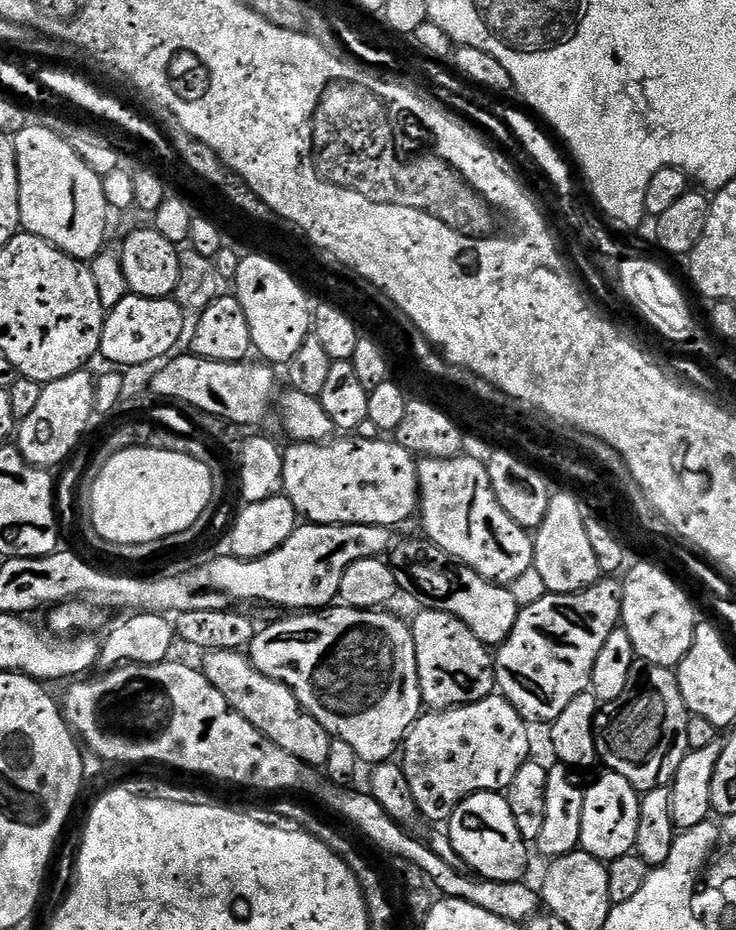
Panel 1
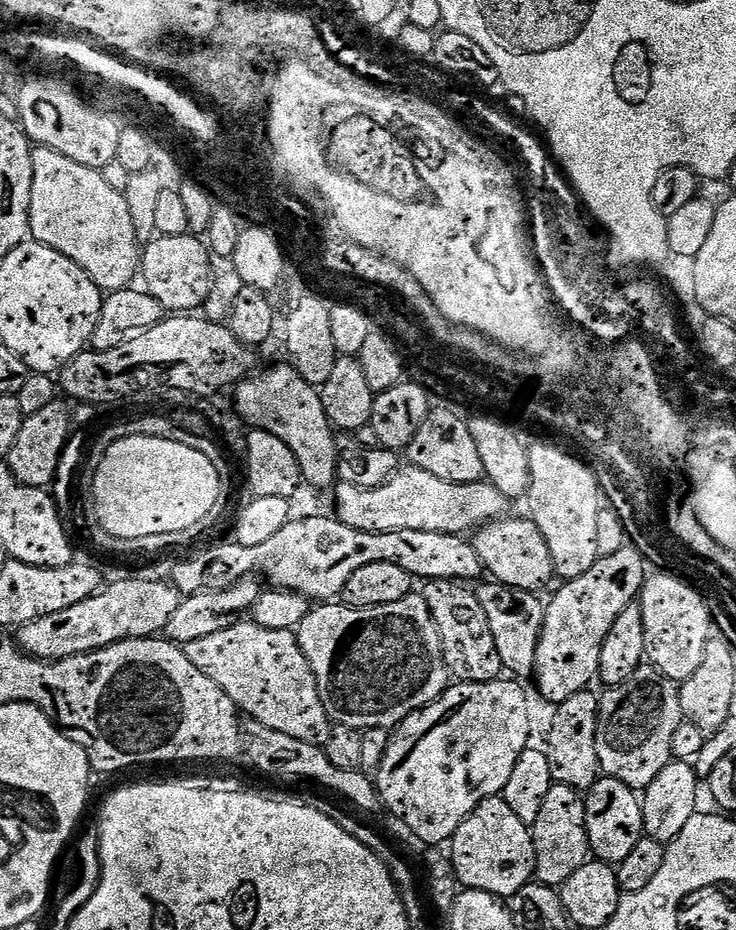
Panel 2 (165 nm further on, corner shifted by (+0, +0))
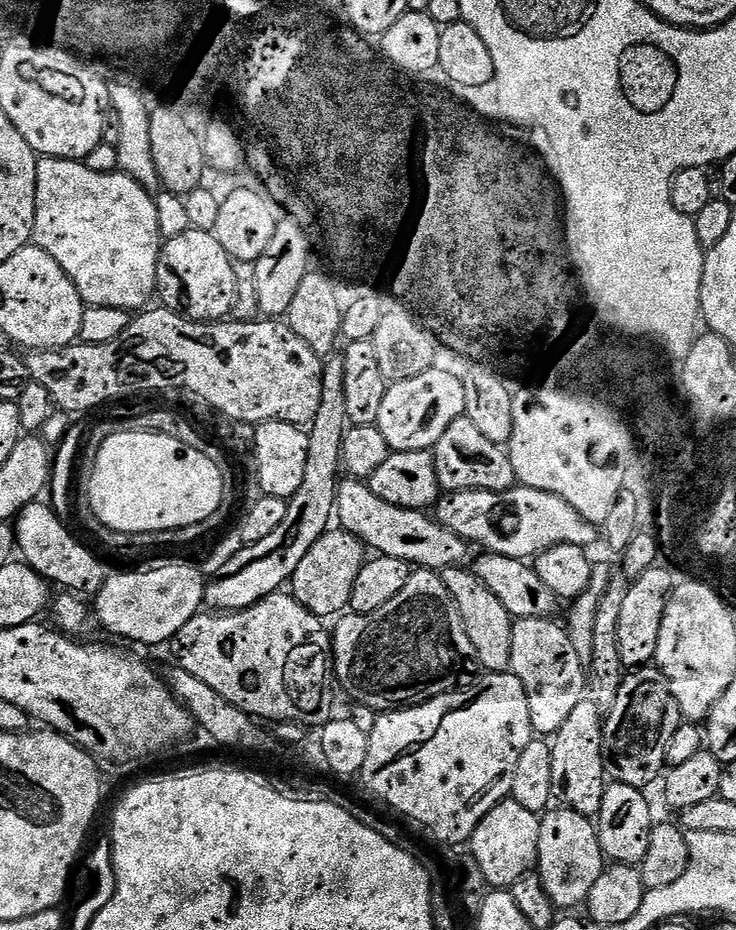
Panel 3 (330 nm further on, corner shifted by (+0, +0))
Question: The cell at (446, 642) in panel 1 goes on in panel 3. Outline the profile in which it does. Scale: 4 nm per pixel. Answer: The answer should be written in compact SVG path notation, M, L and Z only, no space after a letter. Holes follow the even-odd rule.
M453 566L439 569L442 582L446 582L446 590L450 590L450 598L458 606L466 634L474 646L481 669L489 673L507 672L512 666L510 642L512 641L512 625L514 617L502 606L502 602L477 578L475 571L464 566Z

